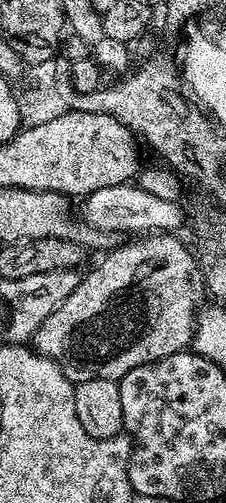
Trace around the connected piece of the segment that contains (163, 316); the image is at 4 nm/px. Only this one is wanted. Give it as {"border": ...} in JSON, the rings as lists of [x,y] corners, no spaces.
{"border":[[[147,233],[142,237],[136,238],[139,239],[136,243],[120,242],[118,245],[110,248],[104,254],[107,256],[88,275],[84,274],[80,278],[77,289],[73,289],[73,293],[69,293],[69,297],[65,297],[65,301],[61,301],[61,305],[57,305],[57,309],[53,309],[53,313],[49,313],[49,317],[45,317],[45,321],[36,329],[33,336],[34,350],[53,360],[63,370],[65,377],[74,384],[81,381],[93,381],[94,379],[114,379],[119,381],[125,377],[125,373],[129,373],[129,369],[137,369],[141,365],[149,365],[153,361],[161,361],[178,351],[188,350],[192,346],[197,316],[201,310],[201,304],[204,302],[202,299],[203,295],[205,296],[205,280],[196,252],[194,250],[191,252],[178,239],[179,237],[175,233]]]}

